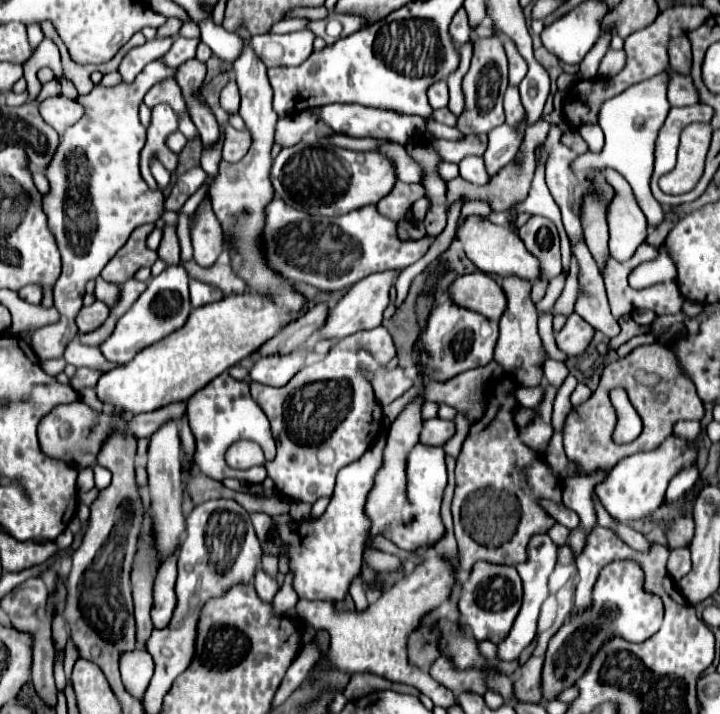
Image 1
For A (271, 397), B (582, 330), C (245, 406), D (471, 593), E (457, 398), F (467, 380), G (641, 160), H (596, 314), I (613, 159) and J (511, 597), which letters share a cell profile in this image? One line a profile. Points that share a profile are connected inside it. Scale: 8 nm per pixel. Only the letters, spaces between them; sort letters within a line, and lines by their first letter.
A
B
C
D J
E F
G I
H

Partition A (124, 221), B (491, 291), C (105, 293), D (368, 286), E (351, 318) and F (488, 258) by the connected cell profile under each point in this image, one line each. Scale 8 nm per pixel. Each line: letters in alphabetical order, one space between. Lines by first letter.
A
B
C
D E
F

